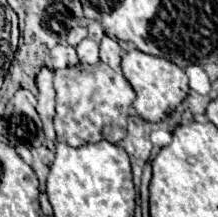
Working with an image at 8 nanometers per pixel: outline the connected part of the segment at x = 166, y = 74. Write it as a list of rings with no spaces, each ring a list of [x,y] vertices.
[[[135,49],[135,51],[129,51],[123,55],[121,67],[123,67],[125,79],[131,83],[131,87],[137,93],[137,99],[133,101],[133,109],[137,111],[137,115],[141,119],[145,119],[149,123],[163,121],[167,115],[171,115],[175,111],[175,107],[189,93],[185,71],[163,57],[153,57],[153,55],[147,55],[147,53],[141,53]]]

